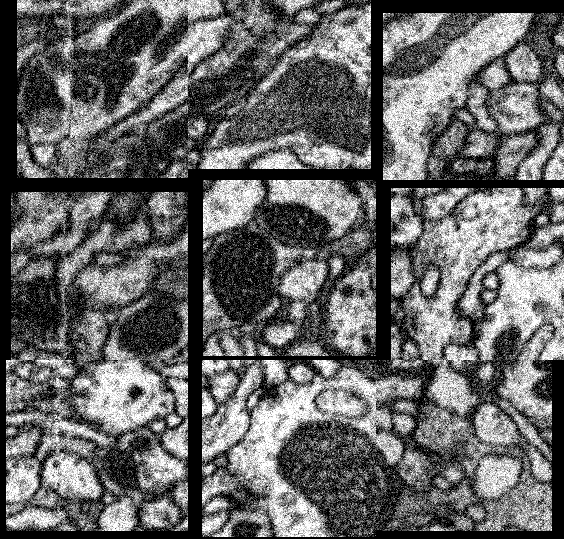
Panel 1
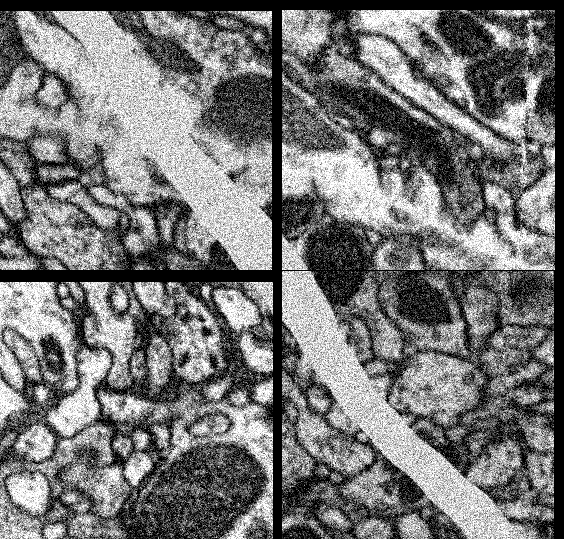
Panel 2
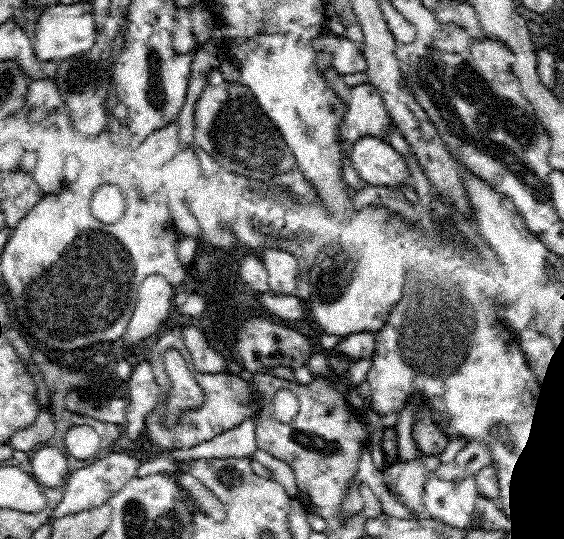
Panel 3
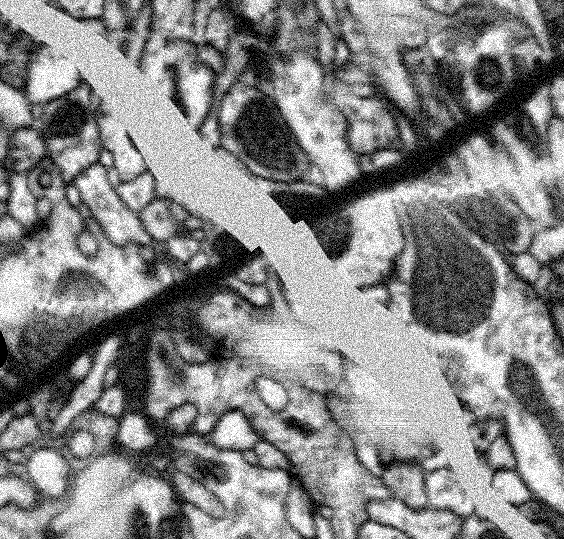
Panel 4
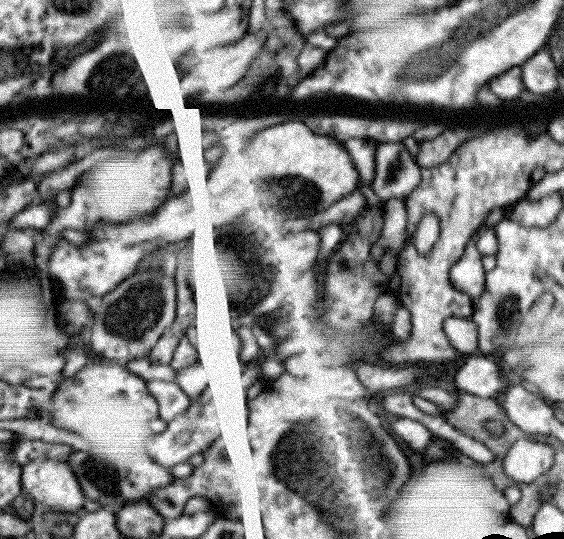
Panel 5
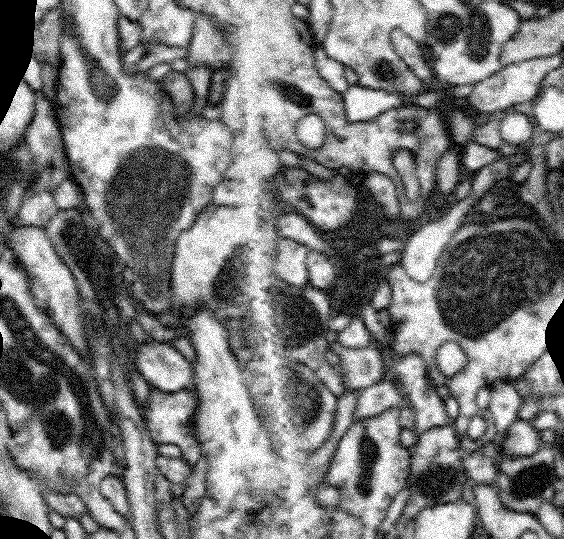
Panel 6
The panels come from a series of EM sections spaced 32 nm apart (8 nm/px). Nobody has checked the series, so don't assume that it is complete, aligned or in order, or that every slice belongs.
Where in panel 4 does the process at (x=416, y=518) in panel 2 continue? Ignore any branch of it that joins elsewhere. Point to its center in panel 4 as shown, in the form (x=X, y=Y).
(x=13, y=108)

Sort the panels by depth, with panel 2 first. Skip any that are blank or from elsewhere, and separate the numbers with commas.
2, 1, 5, 4, 6, 3

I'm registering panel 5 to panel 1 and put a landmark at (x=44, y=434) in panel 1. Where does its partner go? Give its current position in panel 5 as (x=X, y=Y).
(x=27, y=438)

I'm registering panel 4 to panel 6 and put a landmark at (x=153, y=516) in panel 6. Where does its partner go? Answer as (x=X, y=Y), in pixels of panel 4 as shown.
(x=359, y=21)

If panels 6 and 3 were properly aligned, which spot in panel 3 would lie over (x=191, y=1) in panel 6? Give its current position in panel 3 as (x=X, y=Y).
(x=429, y=529)

